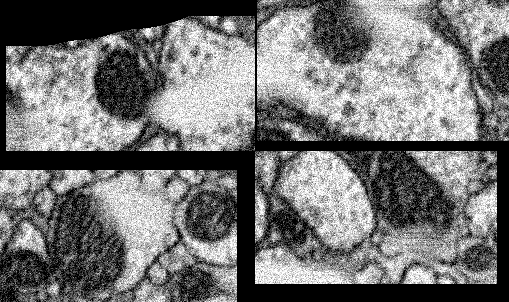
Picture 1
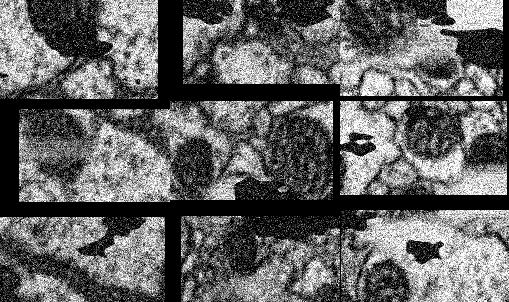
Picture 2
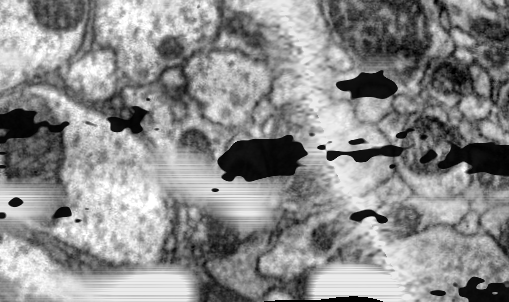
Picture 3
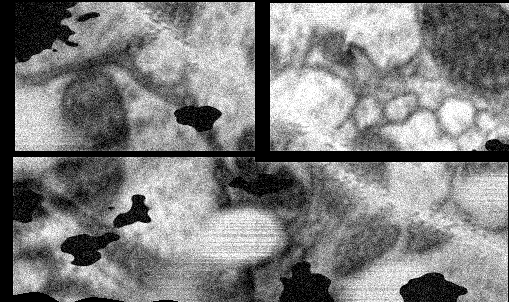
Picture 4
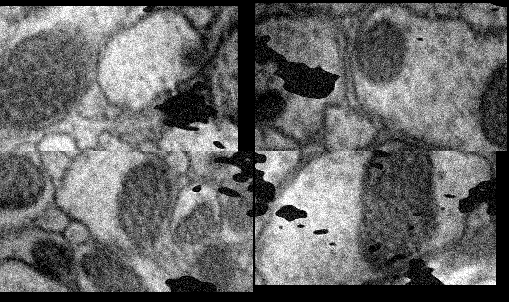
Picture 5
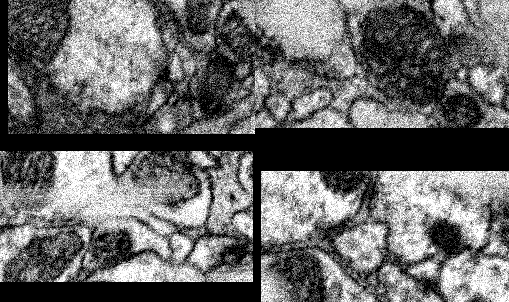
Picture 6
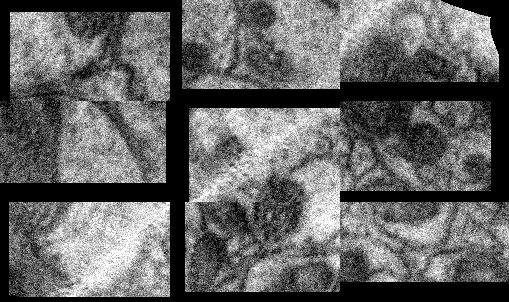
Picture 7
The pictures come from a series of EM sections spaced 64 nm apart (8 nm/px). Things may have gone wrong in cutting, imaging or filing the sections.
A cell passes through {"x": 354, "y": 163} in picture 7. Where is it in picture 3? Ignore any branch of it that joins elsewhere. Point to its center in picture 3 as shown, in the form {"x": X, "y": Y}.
{"x": 402, "y": 104}

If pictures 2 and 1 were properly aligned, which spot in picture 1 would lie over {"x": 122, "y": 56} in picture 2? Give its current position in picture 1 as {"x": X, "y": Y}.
{"x": 188, "y": 131}

